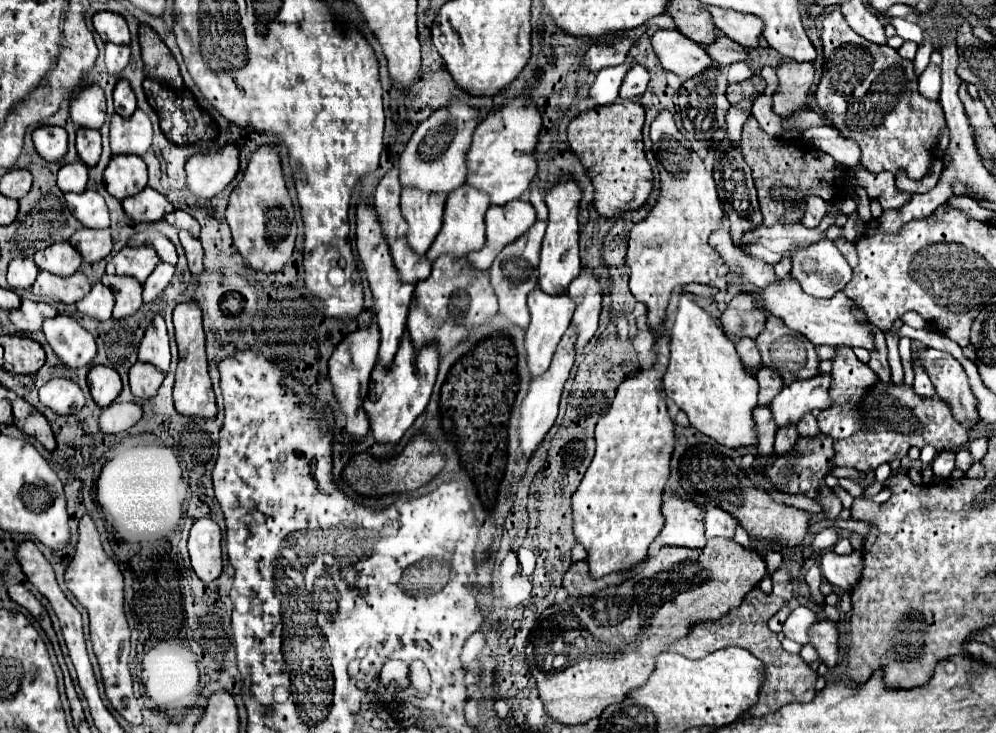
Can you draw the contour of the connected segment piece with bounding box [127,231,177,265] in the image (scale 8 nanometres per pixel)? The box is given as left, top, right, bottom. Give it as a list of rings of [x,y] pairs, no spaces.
[[[143,231],[143,233],[137,233],[129,239],[127,243],[129,247],[139,247],[139,245],[149,245],[157,251],[159,259],[172,265],[177,265],[177,251],[173,247],[173,243],[161,235],[161,233],[149,233],[149,231]]]

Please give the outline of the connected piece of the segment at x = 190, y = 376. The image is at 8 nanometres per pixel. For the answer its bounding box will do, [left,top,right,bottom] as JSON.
[173,303,217,419]

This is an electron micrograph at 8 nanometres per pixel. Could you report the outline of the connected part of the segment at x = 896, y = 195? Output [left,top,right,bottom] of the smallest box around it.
[857,169,911,209]

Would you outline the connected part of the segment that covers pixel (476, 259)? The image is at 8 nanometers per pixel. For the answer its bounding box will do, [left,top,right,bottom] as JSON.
[467,199,535,273]

